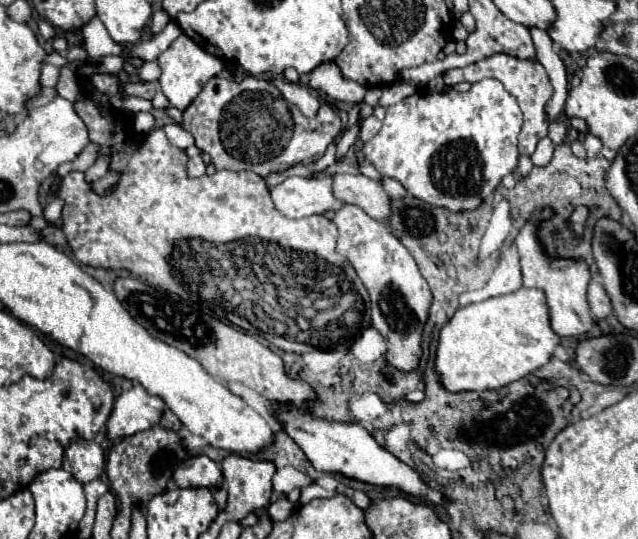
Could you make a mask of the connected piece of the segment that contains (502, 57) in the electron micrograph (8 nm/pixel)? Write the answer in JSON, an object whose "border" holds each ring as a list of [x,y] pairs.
{"border":[[[495,53],[487,59],[481,59],[479,63],[471,63],[463,69],[451,69],[443,75],[445,85],[455,85],[455,83],[461,83],[461,81],[475,83],[475,81],[481,81],[485,77],[499,79],[505,85],[505,89],[519,101],[519,107],[521,107],[523,117],[525,117],[523,129],[519,133],[519,153],[521,155],[533,155],[537,141],[547,137],[549,117],[547,117],[545,107],[547,107],[547,103],[553,95],[553,87],[549,83],[549,77],[547,77],[543,65],[537,59],[515,59],[513,55],[507,55],[507,53]]]}

